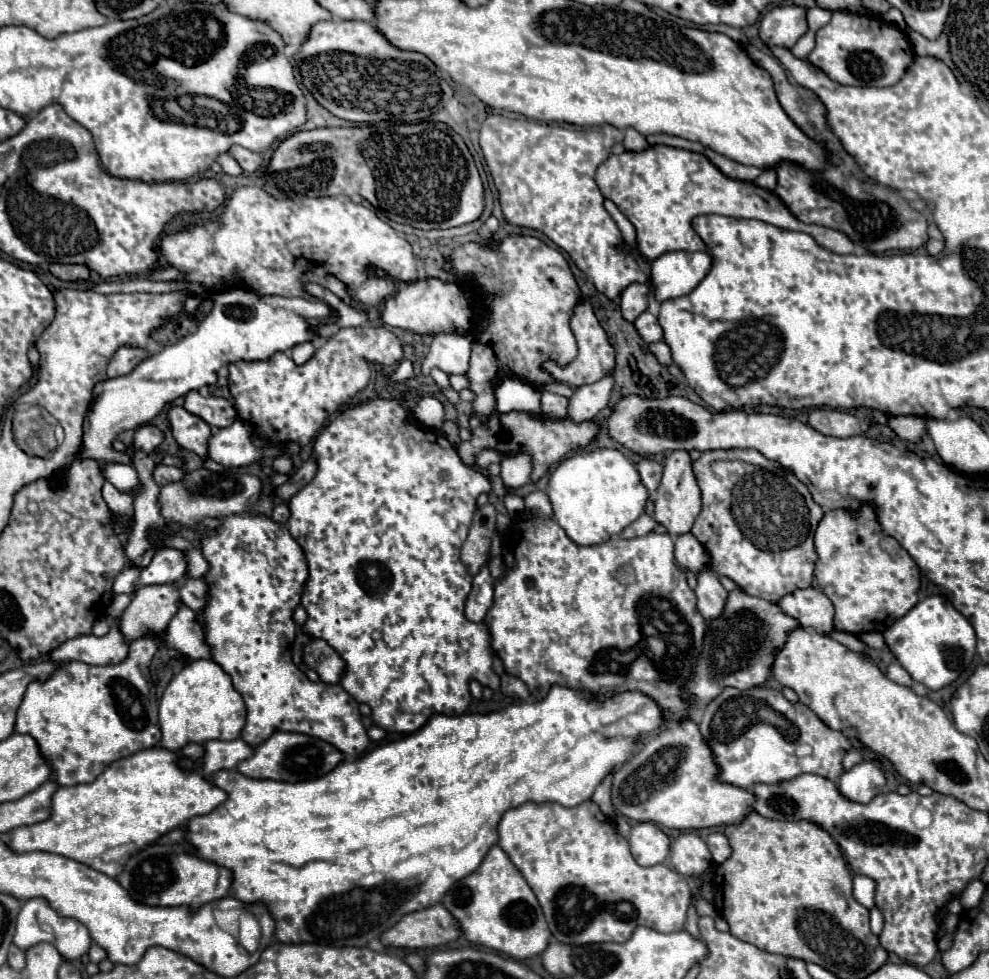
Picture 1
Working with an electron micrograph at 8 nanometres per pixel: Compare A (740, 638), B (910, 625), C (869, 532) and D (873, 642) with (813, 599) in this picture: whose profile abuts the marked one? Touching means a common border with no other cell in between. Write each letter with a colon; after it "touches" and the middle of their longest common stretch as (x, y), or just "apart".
A: touches (789, 615)
B: apart
C: touches (830, 601)
D: apart

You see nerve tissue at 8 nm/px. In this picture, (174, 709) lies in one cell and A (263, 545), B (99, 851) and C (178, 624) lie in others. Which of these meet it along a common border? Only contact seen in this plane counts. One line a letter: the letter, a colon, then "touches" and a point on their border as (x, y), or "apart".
A: touches (234, 689)
B: touches (181, 747)
C: touches (200, 658)

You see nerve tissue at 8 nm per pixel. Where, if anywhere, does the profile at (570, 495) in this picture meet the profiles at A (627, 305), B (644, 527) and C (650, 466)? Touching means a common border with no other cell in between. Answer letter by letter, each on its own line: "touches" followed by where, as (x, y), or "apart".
A: apart
B: touches (631, 523)
C: touches (642, 480)

